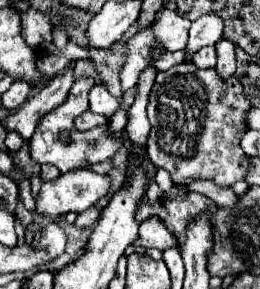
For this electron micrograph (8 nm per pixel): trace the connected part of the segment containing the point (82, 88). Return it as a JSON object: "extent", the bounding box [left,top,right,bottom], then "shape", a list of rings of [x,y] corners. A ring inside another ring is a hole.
{"extent":[30,77,122,173],"shape":[[[88,77],[78,79],[72,85],[66,103],[62,103],[58,109],[46,113],[40,119],[40,123],[36,127],[36,133],[30,139],[30,155],[32,155],[32,159],[36,163],[40,163],[40,165],[42,163],[52,163],[52,165],[56,165],[60,169],[60,173],[68,173],[72,169],[80,169],[80,167],[86,167],[86,165],[94,165],[94,163],[106,161],[106,159],[110,159],[122,147],[120,141],[114,141],[114,139],[108,137],[106,127],[96,127],[96,129],[90,129],[90,131],[80,133],[72,125],[74,117],[78,117],[80,113],[84,113],[88,109],[88,91],[92,89],[92,85],[94,85],[94,79],[88,79]],[[64,131],[70,137],[68,143],[64,143],[60,139],[60,133],[64,133]]]}

